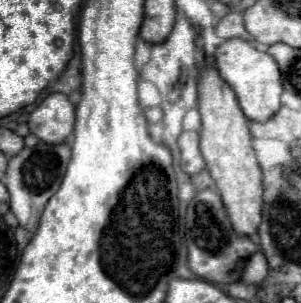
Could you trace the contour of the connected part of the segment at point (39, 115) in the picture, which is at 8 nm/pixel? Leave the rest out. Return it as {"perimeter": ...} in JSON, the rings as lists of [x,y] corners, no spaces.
{"perimeter":[[[50,94],[28,118],[30,132],[48,142],[60,144],[72,136],[74,130],[74,106],[66,94]]]}

